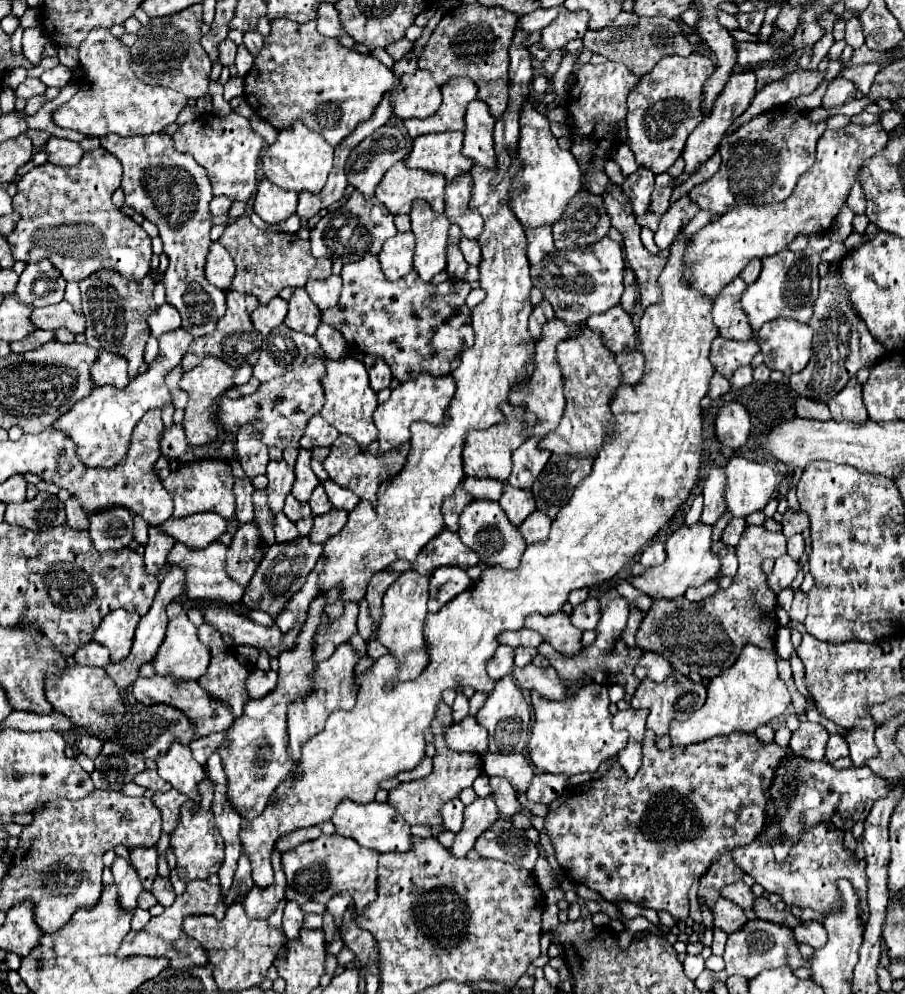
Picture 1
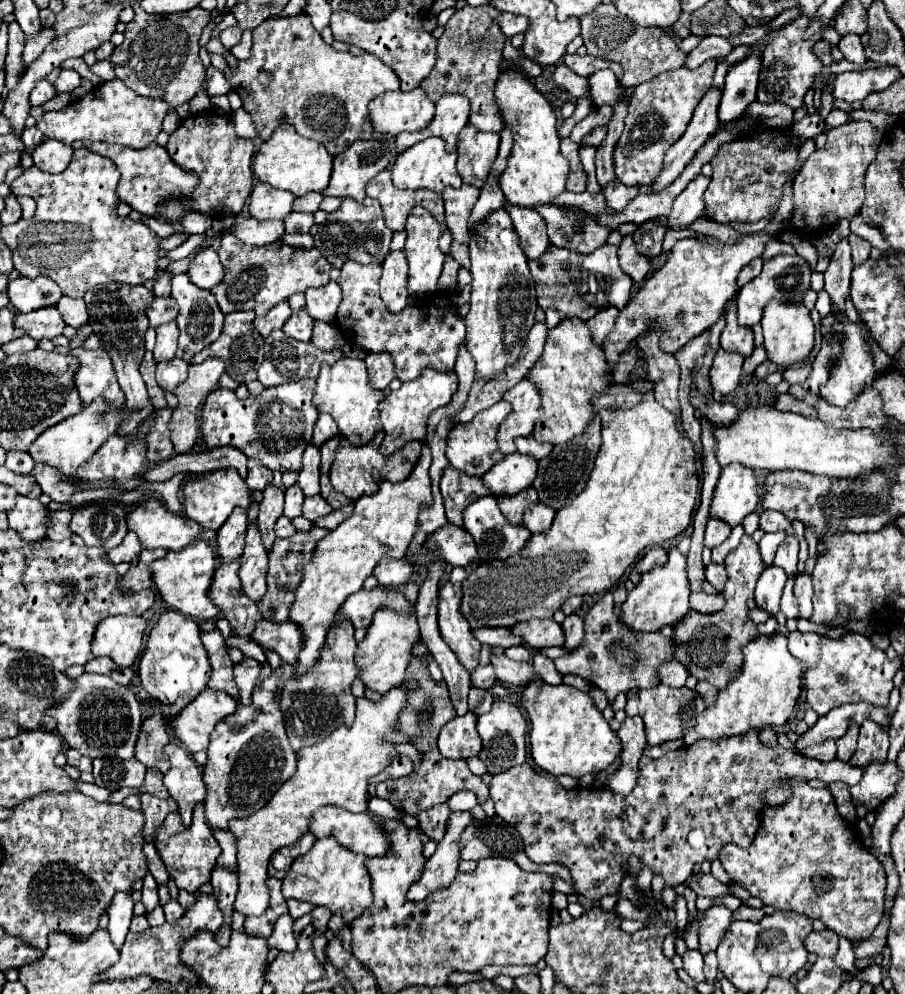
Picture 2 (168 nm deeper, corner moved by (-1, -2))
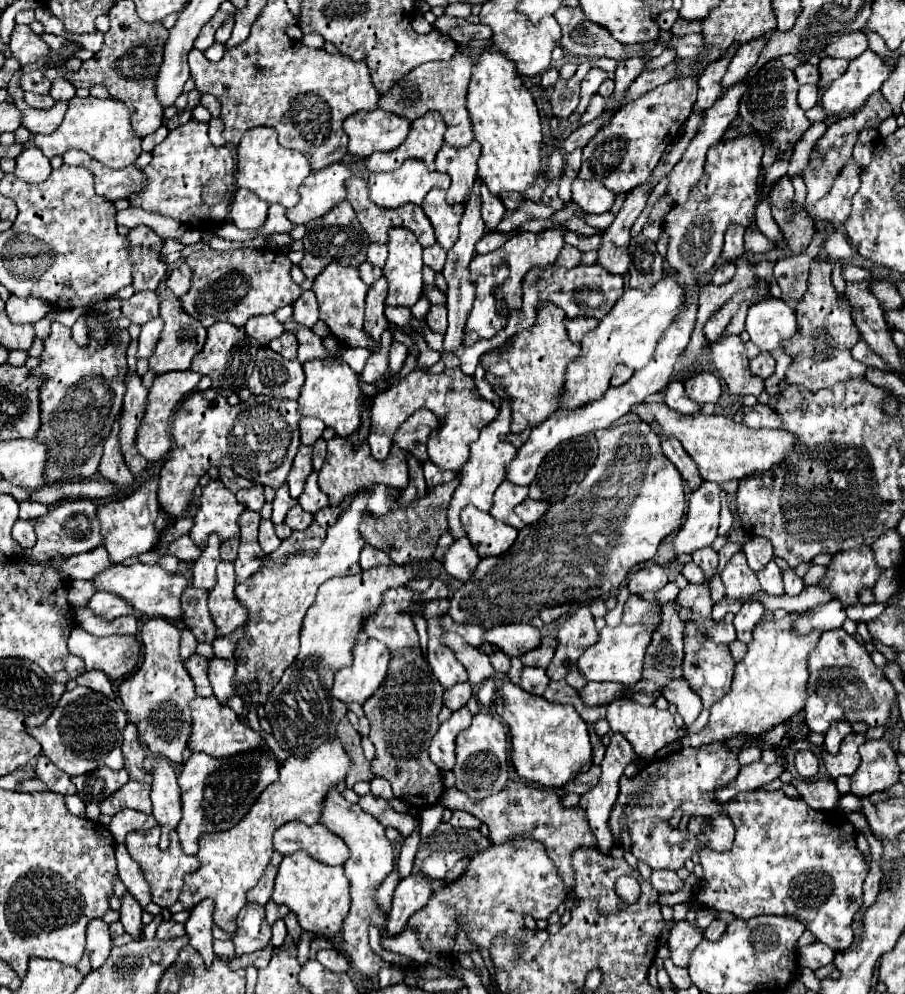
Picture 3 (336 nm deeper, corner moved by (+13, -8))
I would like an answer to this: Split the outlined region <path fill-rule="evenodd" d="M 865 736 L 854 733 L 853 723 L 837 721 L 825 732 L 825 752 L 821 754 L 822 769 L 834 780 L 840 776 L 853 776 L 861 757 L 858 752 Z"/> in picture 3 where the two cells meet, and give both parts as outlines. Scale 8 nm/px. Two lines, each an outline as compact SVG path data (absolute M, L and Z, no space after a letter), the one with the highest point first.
M846 721L834 722L833 725L829 726L829 730L825 732L825 751L834 755L839 754L839 746L841 746L842 740L850 733L854 733L853 723Z
M850 733L839 746L839 754L823 752L821 754L822 769L834 780L840 776L853 776L858 769L861 757L858 752L861 744L866 742L865 736L860 733Z

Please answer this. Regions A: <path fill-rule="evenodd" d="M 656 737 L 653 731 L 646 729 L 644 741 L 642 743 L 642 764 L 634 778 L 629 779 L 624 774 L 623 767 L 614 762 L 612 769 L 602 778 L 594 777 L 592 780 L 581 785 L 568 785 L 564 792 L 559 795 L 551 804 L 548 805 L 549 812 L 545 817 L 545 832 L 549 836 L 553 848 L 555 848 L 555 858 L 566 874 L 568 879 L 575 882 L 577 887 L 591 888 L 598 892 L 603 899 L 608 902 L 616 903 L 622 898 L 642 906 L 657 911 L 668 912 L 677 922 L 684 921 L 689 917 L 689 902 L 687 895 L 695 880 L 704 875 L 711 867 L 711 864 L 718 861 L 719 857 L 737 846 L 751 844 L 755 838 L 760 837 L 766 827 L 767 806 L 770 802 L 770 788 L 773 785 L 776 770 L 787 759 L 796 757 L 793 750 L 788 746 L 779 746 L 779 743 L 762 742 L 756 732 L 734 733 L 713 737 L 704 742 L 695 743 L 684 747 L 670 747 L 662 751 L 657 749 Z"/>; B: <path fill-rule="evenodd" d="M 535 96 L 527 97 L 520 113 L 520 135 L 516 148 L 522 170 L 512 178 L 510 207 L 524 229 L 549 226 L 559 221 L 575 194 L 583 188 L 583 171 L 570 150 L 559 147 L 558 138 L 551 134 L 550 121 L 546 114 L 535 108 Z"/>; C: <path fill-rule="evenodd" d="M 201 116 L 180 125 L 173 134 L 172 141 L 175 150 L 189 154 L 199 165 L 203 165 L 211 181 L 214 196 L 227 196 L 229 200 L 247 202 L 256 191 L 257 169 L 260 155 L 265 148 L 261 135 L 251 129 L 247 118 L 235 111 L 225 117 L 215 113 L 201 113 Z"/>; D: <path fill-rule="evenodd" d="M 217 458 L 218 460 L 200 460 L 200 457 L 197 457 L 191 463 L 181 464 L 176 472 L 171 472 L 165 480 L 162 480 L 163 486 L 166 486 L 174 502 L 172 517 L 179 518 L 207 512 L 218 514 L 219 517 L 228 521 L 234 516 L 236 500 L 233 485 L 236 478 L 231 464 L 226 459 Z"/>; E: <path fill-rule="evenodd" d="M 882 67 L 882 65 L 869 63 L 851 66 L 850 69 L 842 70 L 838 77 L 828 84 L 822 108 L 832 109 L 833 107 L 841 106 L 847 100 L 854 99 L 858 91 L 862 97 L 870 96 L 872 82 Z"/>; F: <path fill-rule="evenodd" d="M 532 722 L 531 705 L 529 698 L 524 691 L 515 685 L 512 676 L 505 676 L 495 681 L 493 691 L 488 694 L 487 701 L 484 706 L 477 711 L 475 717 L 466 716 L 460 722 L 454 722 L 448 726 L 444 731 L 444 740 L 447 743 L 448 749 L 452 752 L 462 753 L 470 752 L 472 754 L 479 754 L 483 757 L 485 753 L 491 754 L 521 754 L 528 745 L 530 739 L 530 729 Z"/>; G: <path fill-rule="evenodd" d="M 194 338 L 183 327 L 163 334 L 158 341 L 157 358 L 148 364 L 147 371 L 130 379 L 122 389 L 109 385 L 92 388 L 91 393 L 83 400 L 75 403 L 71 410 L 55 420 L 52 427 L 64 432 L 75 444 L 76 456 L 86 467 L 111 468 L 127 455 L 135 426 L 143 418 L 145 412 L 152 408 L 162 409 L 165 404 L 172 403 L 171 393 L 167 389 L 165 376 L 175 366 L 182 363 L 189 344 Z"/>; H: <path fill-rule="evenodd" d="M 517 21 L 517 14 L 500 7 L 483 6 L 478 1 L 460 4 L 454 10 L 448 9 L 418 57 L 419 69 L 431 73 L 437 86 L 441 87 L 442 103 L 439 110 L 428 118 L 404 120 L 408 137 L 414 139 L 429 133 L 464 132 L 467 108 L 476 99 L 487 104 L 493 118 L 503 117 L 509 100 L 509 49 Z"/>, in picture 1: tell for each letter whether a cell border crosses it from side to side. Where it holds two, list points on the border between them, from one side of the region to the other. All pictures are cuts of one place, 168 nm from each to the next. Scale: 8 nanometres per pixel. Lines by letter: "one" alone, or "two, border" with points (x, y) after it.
A: one
B: one
C: one
D: one
E: two, border (838, 77), (846, 77), (858, 90)
F: two, border (475, 717), (475, 720), (487, 732), (486, 752)
G: one
H: two, border (441, 87), (452, 77), (466, 76), (476, 86), (476, 98)

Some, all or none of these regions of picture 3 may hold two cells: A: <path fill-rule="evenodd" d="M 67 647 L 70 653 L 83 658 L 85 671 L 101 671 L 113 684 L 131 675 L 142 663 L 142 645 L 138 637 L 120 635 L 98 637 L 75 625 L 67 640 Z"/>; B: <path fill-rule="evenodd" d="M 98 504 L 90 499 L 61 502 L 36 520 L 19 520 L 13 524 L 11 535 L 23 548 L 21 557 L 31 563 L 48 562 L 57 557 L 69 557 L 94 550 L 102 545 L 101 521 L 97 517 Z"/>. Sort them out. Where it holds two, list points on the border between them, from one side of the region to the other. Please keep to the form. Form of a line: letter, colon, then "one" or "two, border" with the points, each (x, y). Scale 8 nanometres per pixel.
A: one
B: two, border (35, 520), (32, 527), (35, 534), (35, 542), (30, 547), (23, 549)

